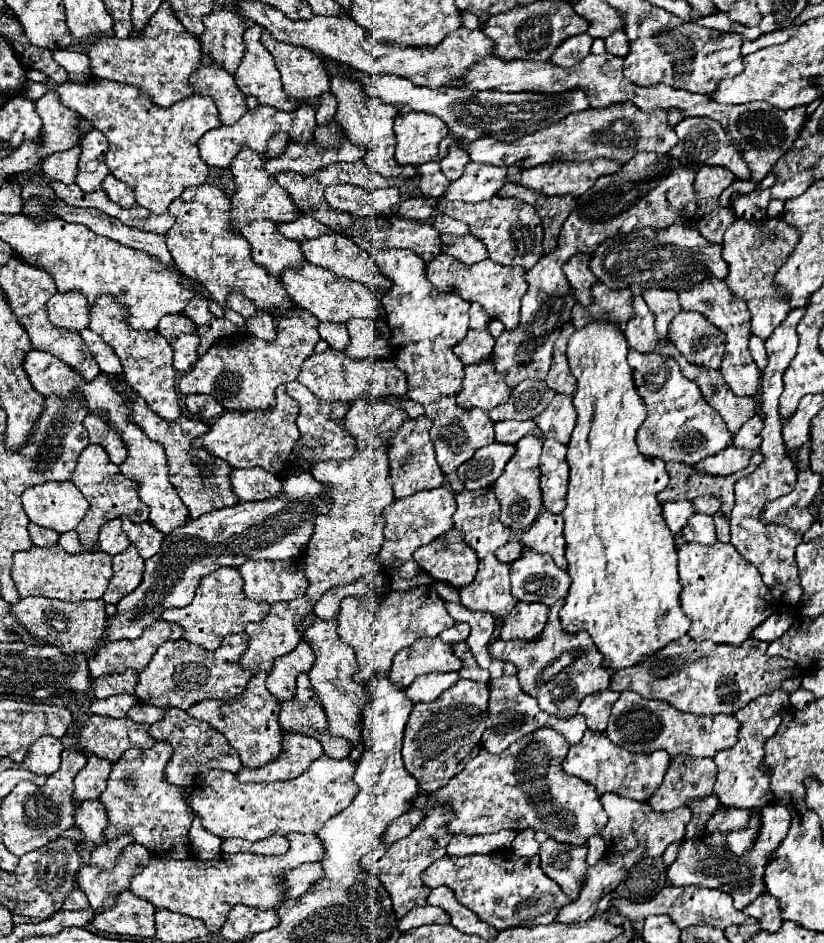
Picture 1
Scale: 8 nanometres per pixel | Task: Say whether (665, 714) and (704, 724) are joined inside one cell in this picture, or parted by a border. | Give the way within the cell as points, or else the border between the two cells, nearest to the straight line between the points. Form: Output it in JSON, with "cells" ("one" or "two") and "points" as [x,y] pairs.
{"cells":"one","points":[[689,719]]}

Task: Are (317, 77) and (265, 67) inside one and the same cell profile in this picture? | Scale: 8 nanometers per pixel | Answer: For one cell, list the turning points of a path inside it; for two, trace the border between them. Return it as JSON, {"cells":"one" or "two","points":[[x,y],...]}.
{"cells":"two","points":[[264,29],[261,40],[276,62],[284,91],[287,91],[290,97],[297,100],[321,97]]}

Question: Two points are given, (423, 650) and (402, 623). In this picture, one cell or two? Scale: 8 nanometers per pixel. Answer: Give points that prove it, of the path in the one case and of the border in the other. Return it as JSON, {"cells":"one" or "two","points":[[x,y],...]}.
{"cells":"two","points":[[389,672],[394,657],[402,649],[405,649],[406,647],[411,647],[415,642],[417,642],[418,639],[426,637],[438,637]]}

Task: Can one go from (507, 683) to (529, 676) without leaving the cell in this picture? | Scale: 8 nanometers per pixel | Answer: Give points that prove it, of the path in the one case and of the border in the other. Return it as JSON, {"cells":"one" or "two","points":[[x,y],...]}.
{"cells":"two","points":[[494,659],[507,661],[516,666],[519,686],[522,688],[522,691],[538,700],[542,711],[560,719],[570,719],[570,717],[578,714]]}

